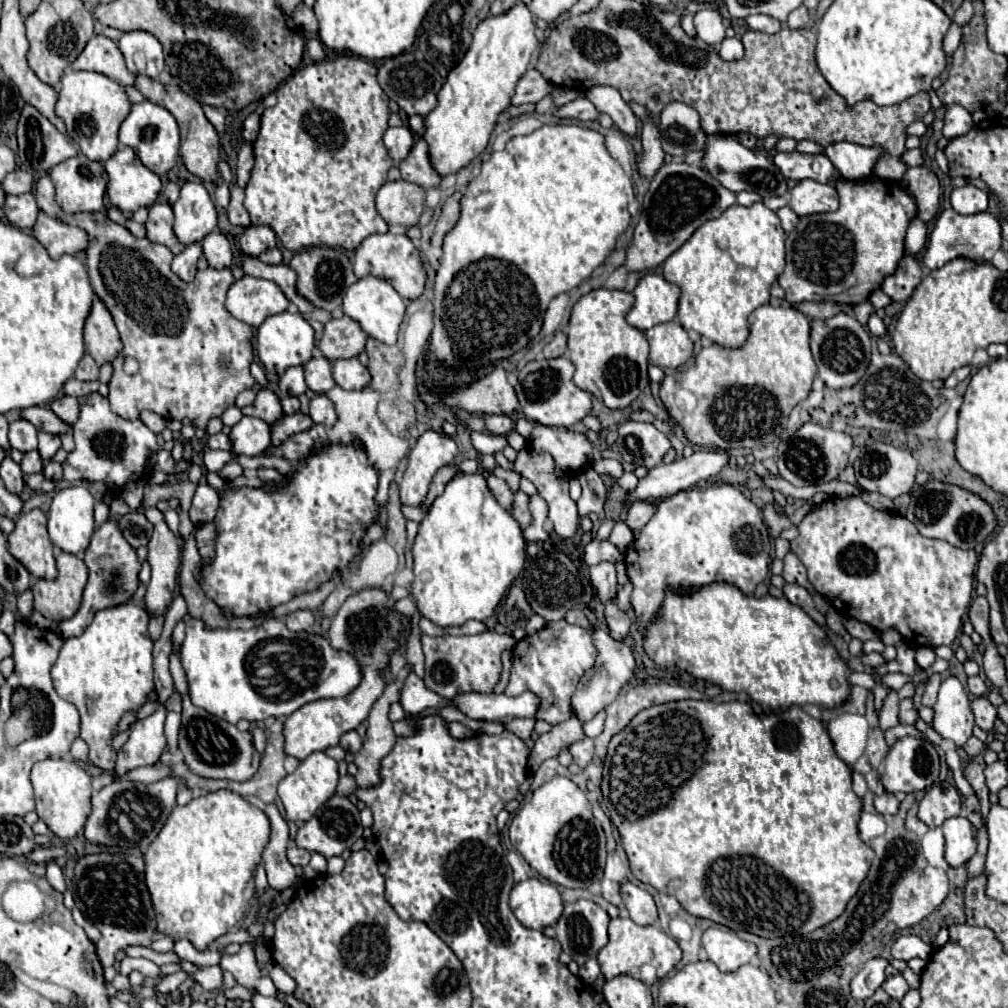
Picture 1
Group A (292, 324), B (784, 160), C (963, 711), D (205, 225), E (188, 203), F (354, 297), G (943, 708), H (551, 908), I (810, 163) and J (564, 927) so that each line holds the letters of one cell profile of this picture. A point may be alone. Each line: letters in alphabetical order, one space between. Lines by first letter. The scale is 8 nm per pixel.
A
B I
C G
D E
F
H
J

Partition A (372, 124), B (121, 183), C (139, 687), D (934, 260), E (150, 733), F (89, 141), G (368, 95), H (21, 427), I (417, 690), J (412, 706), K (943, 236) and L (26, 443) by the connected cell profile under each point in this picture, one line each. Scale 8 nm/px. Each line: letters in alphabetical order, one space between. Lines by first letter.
A G
B
C
D K
E
F
H L
I J

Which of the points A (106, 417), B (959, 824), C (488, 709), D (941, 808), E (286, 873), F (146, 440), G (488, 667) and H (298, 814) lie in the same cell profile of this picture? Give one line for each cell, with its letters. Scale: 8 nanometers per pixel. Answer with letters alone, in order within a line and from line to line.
A F
B
C
D
E
G
H

